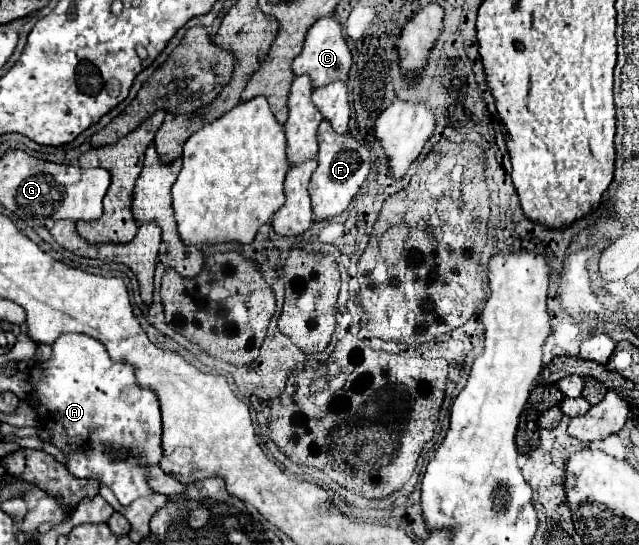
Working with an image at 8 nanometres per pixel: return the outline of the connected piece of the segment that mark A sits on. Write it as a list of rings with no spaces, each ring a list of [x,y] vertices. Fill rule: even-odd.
[[[64,334],[52,344],[50,360],[36,364],[28,374],[34,392],[32,406],[38,410],[40,424],[52,432],[52,444],[68,456],[66,468],[74,476],[94,478],[106,484],[116,494],[122,506],[130,506],[136,498],[152,492],[146,484],[146,466],[158,464],[158,460],[162,458],[160,400],[154,390],[144,388],[136,382],[136,370],[132,364],[110,360],[104,344],[86,334]],[[94,438],[98,438],[98,454],[88,454],[92,450]],[[122,446],[130,448],[130,458],[126,460],[118,460],[116,456],[116,450]]]

